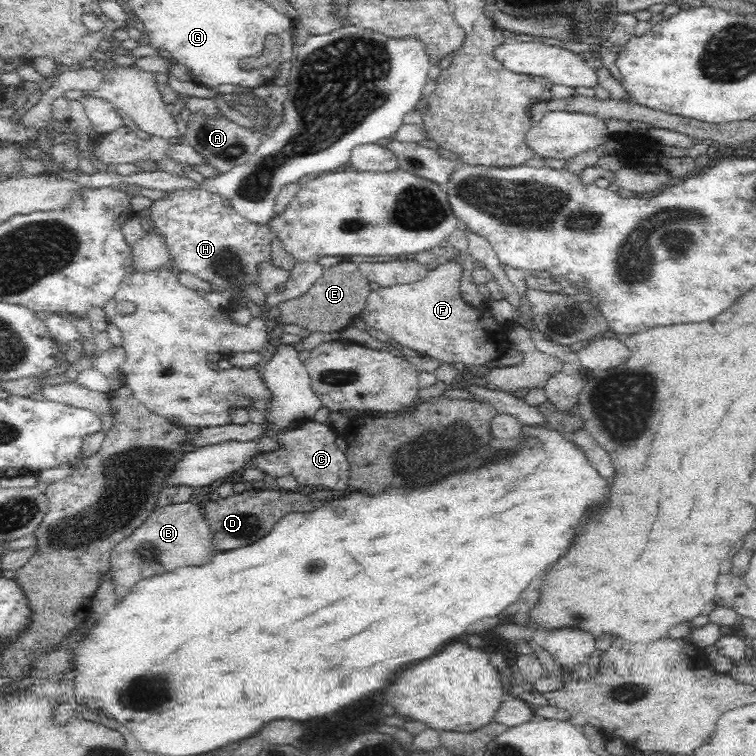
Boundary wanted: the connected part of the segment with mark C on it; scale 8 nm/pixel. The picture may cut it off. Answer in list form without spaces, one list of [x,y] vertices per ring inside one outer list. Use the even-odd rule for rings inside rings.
[[[305,420],[289,430],[276,433],[276,448],[268,452],[256,452],[248,460],[248,466],[260,469],[274,479],[292,474],[302,486],[326,486],[330,490],[349,488],[350,465],[345,455],[343,436],[327,423]]]

